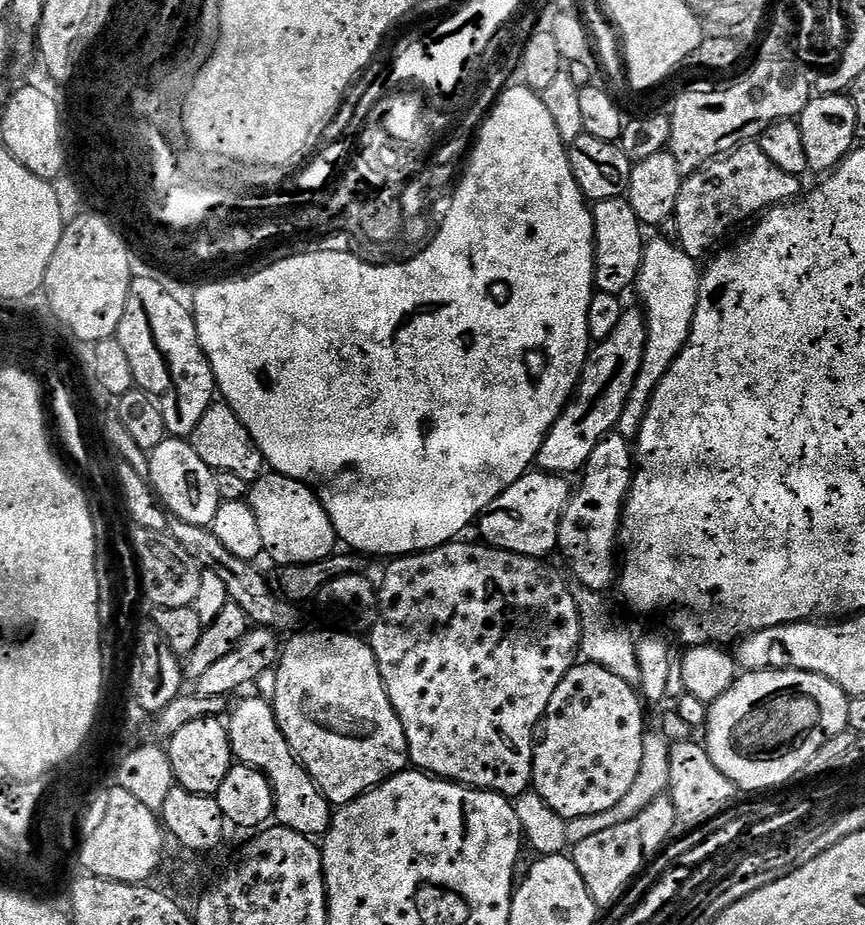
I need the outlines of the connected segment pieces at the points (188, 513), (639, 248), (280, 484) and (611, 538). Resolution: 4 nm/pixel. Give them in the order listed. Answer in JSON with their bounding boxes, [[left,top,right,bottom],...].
[[148,438,222,529],[592,198,646,296],[246,472,338,565],[557,434,634,593]]

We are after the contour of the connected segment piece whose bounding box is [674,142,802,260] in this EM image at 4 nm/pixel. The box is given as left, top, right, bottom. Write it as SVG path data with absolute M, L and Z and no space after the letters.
M759 143L739 144L727 156L683 177L674 217L679 247L692 259L702 260L740 223L755 221L764 211L799 197L800 183L799 177L774 166L774 162L762 154Z

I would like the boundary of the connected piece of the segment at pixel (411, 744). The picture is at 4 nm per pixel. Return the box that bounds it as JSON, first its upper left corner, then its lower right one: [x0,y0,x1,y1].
[370,542,580,798]

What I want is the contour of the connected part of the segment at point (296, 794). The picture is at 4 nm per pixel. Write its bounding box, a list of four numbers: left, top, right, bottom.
[226,696,333,838]

